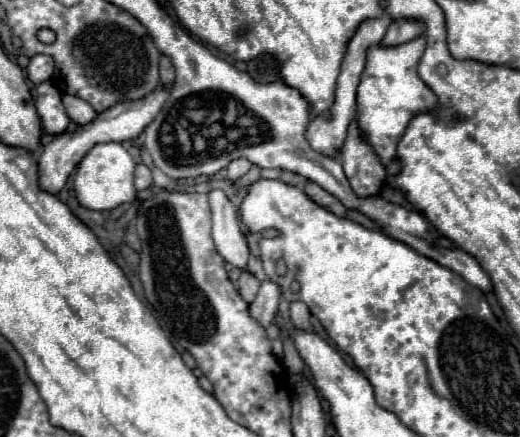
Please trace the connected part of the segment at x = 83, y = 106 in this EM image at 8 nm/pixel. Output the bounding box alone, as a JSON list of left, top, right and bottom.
[63,93,97,125]

